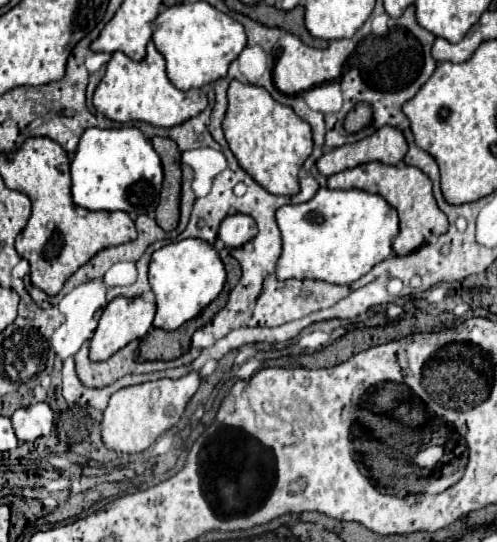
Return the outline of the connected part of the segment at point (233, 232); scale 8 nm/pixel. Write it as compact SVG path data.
M245 213L227 215L221 221L221 227L219 227L219 239L229 249L245 245L255 235L257 235L257 223L255 223L255 219L251 215L245 215Z

